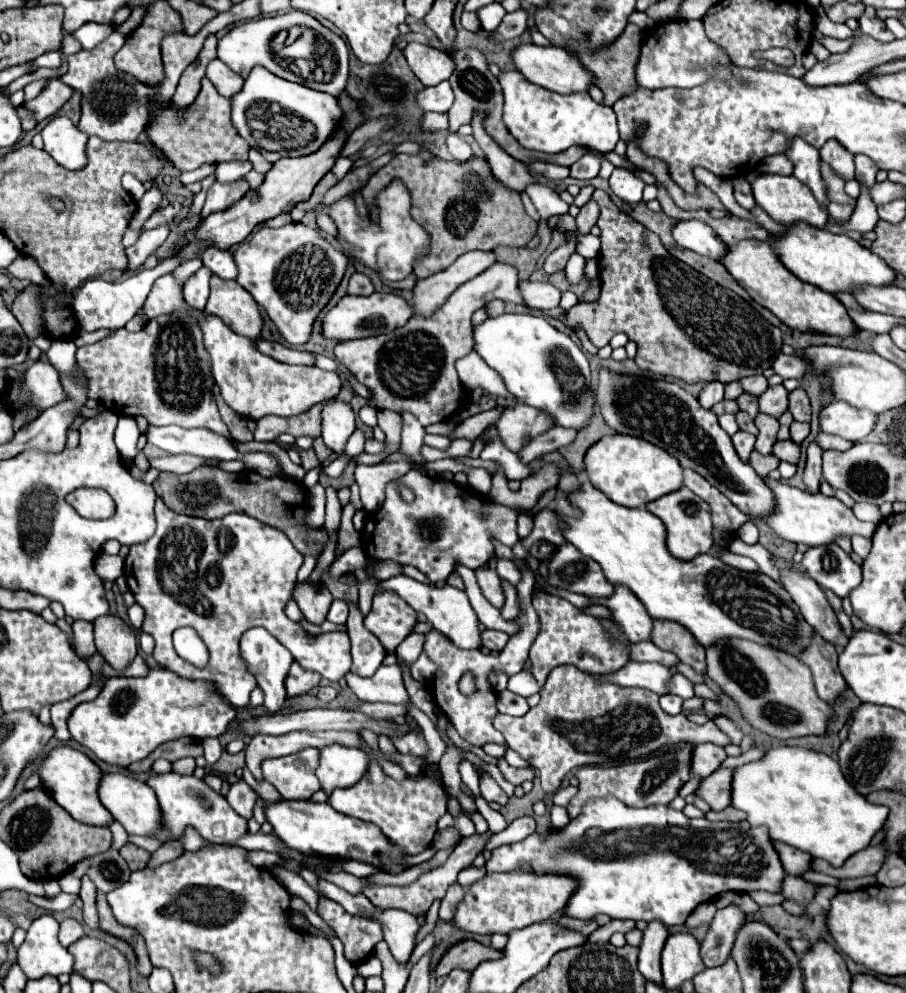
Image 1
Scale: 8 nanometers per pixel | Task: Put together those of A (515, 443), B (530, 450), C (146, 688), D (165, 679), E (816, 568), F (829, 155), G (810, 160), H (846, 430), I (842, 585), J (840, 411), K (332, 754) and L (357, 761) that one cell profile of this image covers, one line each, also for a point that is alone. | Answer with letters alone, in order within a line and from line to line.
A
B
C D
E I
F
G
H J
K L

